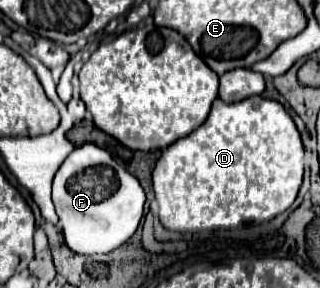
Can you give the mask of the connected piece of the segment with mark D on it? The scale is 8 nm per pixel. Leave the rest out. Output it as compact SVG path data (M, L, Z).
M256 95L238 103L216 99L202 127L162 151L152 181L162 225L200 231L274 219L294 203L302 175L304 145L290 113L282 103Z

